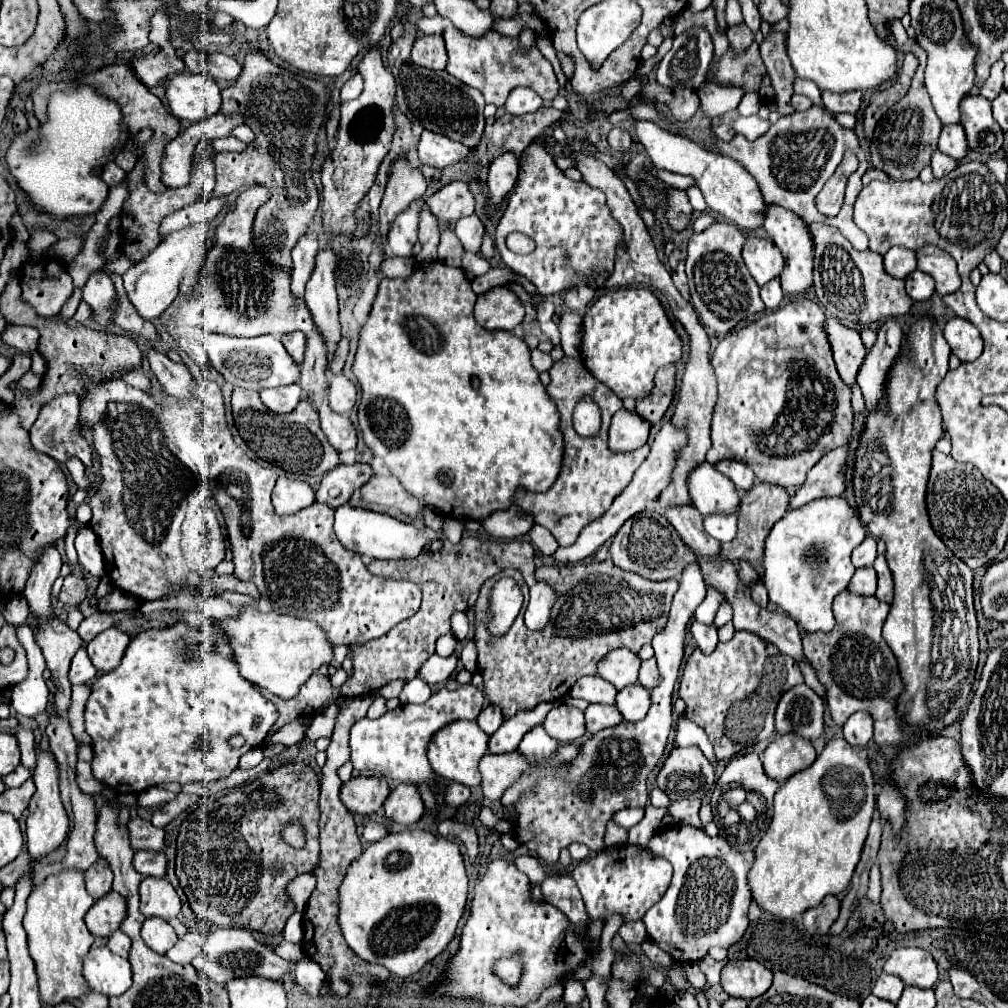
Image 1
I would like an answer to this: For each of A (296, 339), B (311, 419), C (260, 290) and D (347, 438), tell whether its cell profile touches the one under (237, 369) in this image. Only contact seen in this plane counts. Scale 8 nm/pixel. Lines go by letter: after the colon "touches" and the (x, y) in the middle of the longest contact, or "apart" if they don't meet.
A: touches (288, 353)
B: touches (246, 388)
C: touches (239, 336)
D: apart

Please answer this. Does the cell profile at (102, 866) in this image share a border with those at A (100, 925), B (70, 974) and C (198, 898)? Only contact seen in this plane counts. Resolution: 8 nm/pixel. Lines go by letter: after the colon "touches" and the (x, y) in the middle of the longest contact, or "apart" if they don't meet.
A: touches (103, 895)
B: touches (86, 889)
C: apart

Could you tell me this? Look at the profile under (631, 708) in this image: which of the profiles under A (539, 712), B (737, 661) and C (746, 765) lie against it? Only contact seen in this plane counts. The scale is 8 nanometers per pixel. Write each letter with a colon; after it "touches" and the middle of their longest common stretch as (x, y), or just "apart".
A: apart
B: apart
C: apart

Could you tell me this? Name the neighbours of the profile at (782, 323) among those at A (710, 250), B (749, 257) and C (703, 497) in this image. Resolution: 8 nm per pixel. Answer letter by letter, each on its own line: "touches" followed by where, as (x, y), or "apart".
A: touches (726, 333)
B: apart
C: touches (709, 461)

